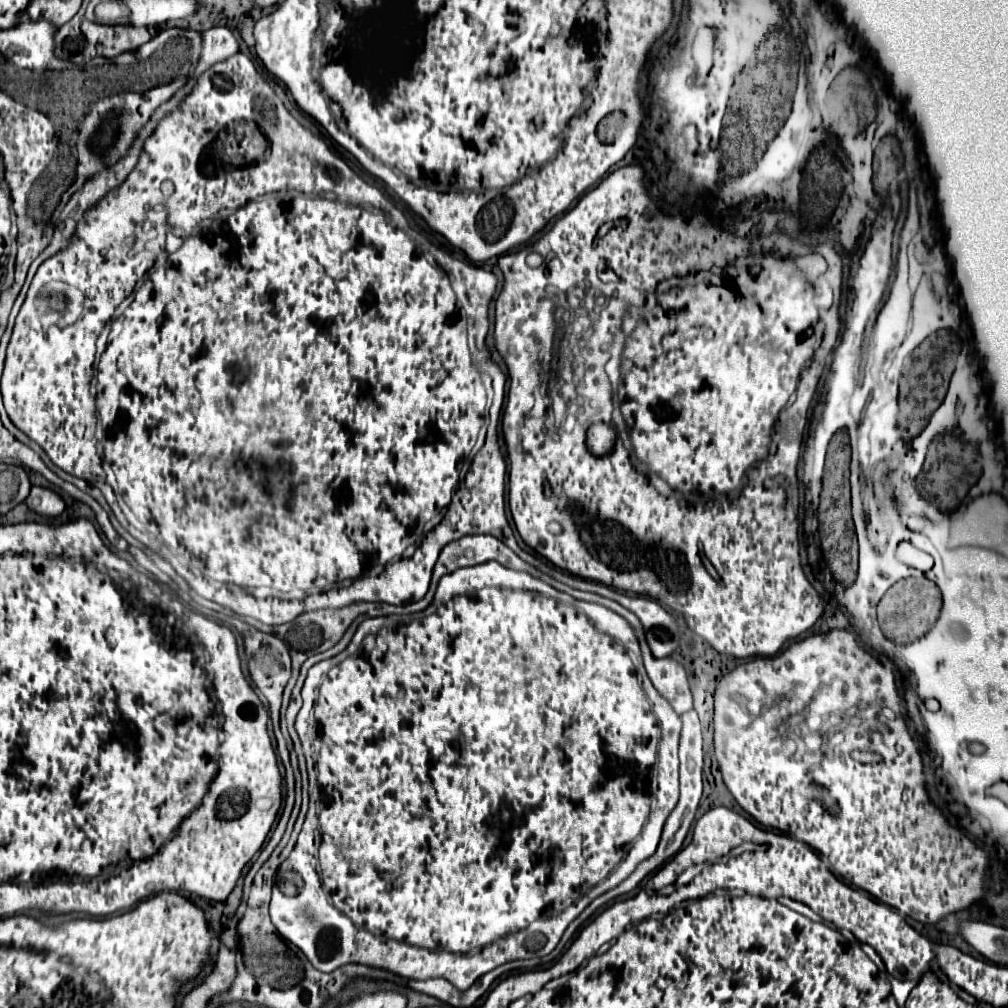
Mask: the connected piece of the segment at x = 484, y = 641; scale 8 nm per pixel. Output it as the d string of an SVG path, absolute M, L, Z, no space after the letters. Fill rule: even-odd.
M496 561L478 565L478 567L466 567L462 571L454 571L450 575L444 575L438 583L438 591L432 599L432 603L420 611L420 613L412 613L412 615L386 615L386 617L374 617L374 619L364 619L350 645L338 653L332 659L320 661L314 667L310 667L308 677L304 681L302 687L302 699L304 705L300 709L300 715L296 717L296 731L300 737L304 755L306 758L306 766L309 778L309 807L306 814L304 824L296 841L294 851L290 853L290 857L278 867L276 873L276 881L274 881L274 891L272 891L272 901L270 901L270 917L274 927L278 929L278 933L288 939L290 943L294 943L306 957L308 961L324 973L330 973L346 963L366 963L372 967L380 967L380 969L388 969L392 973L398 973L402 977L410 977L410 979L430 979L430 977L444 977L448 979L454 987L458 987L460 991L466 991L472 987L472 983L482 977L484 973L496 969L502 963L508 961L516 961L516 959L532 959L532 957L544 957L548 955L560 941L564 929L602 893L614 889L616 885L620 885L644 859L652 857L660 835L662 835L662 827L666 817L670 815L670 811L676 807L679 800L679 742L682 730L682 720L680 715L676 715L672 711L672 707L660 699L660 695L656 693L656 713L650 707L650 701L646 699L646 695L650 695L650 691L656 691L654 685L650 681L647 673L642 675L642 683L646 683L646 691L642 687L642 683L638 683L638 677L634 675L634 663L638 663L638 667L644 667L642 652L637 637L634 637L632 626L624 617L616 614L610 609L595 604L594 601L576 601L574 597L556 591L554 587L550 587L548 583L544 583L538 577L532 577L524 571L516 571L516 569L508 569L504 565L498 565Z

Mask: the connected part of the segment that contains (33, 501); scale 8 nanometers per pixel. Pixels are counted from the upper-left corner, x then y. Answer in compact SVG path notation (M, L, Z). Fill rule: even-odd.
M32 487L28 499L26 499L28 509L42 517L58 517L64 511L64 501L58 493L44 489L44 487Z

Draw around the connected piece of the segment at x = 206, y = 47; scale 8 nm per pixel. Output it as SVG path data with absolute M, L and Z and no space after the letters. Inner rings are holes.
M212 27L212 29L204 31L202 33L202 51L200 51L200 59L198 59L198 65L194 71L194 79L190 79L191 84L196 83L197 78L208 70L208 67L234 55L234 51L238 51L238 41L230 33L230 29Z

